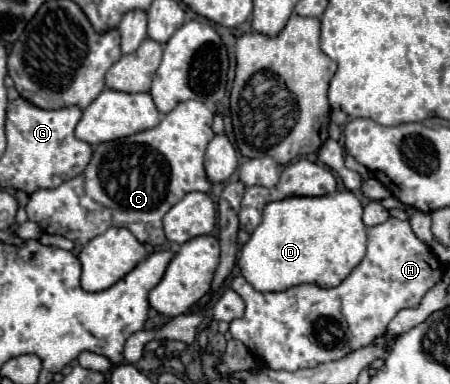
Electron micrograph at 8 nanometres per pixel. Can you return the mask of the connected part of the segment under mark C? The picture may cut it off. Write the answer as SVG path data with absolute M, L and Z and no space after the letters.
M182 101L154 129L96 145L92 161L78 179L74 177L54 189L40 189L30 195L30 201L26 205L28 219L38 223L44 233L62 235L76 245L86 245L92 237L102 235L110 227L130 229L140 243L162 245L166 241L162 231L162 217L166 215L166 211L190 191L208 193L212 189L212 183L208 181L204 171L204 151L208 141L214 137L212 117L212 111L204 103Z

